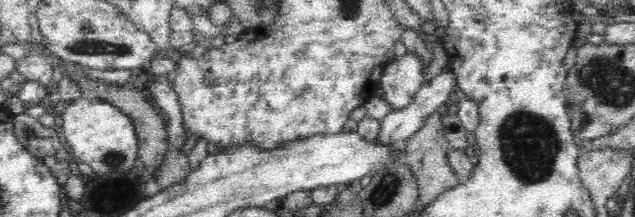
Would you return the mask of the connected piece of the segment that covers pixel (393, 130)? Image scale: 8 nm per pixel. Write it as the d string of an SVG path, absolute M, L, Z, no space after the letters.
M446 64L440 74L432 78L430 82L423 83L415 94L414 100L406 108L398 111L390 111L383 119L380 119L378 136L375 138L378 146L395 146L396 142L404 140L406 142L410 135L422 126L425 116L436 109L443 108L446 101L450 101L450 94L458 90L458 81L451 66Z

